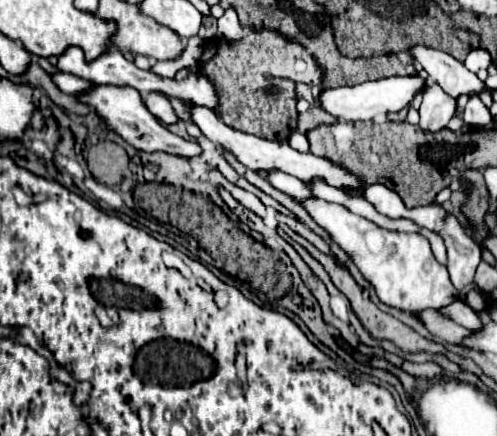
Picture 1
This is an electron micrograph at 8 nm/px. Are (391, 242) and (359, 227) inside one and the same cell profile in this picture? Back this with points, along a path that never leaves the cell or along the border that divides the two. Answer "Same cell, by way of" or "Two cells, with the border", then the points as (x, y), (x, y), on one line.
Same cell, by way of (389, 238)

